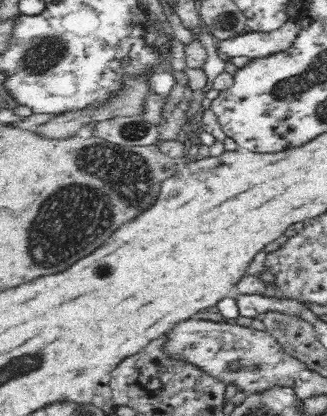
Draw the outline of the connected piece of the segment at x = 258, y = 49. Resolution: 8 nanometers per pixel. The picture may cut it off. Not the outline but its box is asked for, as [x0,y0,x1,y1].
[217,16,301,58]

